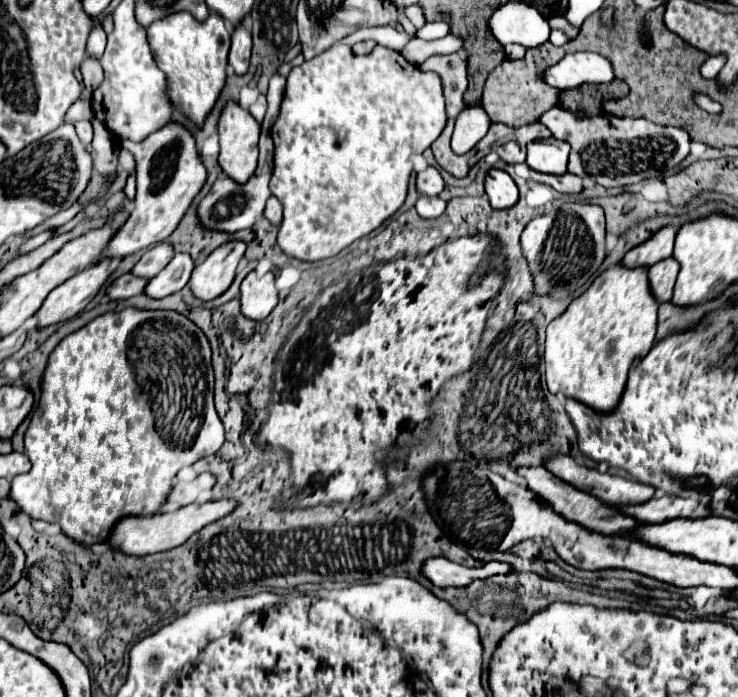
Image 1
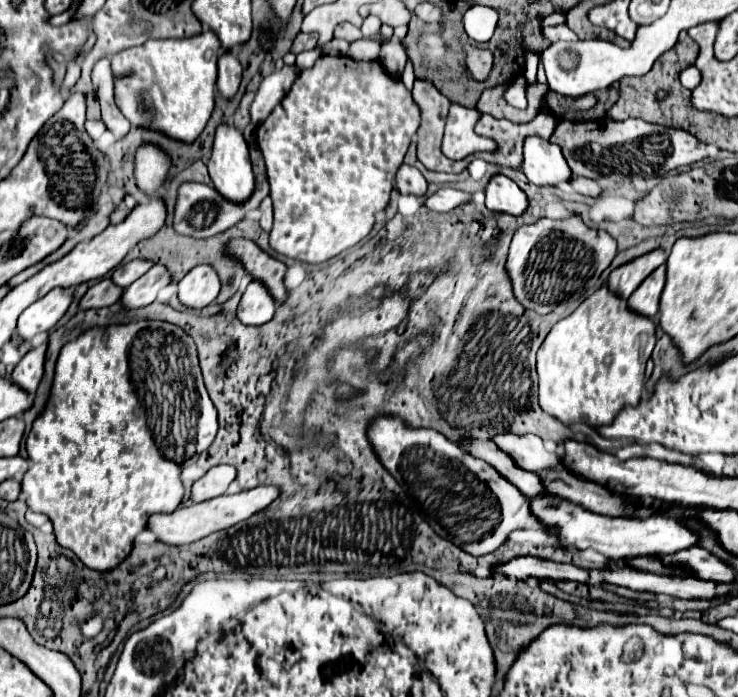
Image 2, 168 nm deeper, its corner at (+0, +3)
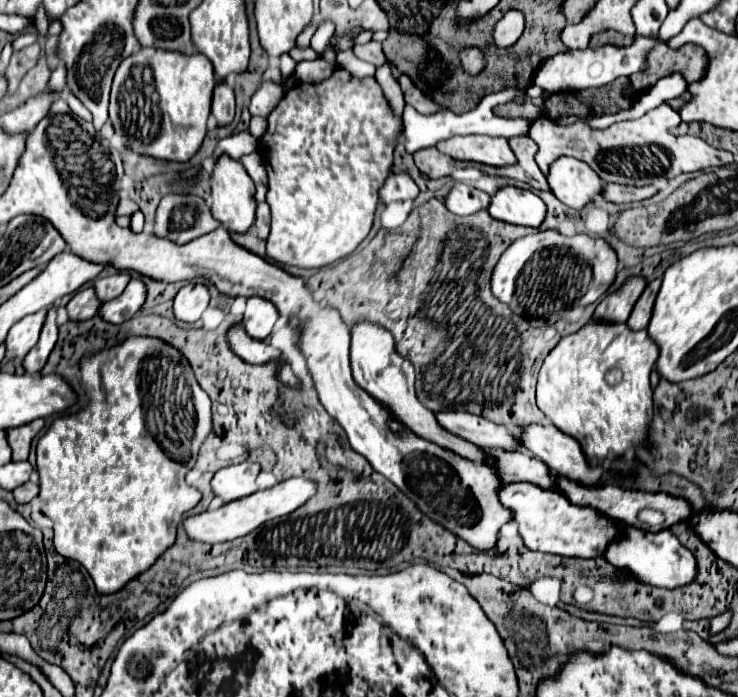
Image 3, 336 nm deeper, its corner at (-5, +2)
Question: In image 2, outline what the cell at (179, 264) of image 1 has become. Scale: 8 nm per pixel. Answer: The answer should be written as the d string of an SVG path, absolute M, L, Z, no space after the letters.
M153 265L143 277L139 277L135 283L131 283L123 291L123 295L119 299L119 305L127 311L147 307L149 303L155 301L159 289L163 289L169 283L171 283L171 277L169 277L167 269L161 267L161 265Z

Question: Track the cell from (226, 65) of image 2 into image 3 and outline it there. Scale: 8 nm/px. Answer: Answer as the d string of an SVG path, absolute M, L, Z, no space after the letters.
M220 82L214 88L214 98L212 98L212 114L218 120L220 126L230 124L234 118L234 108L236 108L236 96L234 88L228 82Z

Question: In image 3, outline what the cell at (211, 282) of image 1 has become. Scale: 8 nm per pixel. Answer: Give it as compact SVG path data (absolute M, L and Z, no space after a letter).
M188 282L174 298L174 316L182 322L196 322L210 304L208 286L202 282Z

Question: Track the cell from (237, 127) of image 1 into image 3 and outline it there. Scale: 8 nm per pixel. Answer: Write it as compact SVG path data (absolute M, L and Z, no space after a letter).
M222 154L216 160L212 178L210 178L210 186L212 186L212 214L216 220L220 220L222 224L228 224L230 232L246 232L252 224L254 224L254 214L256 214L256 198L254 198L254 182L248 176L246 168L242 162L230 158L228 154Z

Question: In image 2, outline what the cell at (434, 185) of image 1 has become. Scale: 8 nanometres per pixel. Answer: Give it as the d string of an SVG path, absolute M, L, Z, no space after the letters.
M401 165L395 175L395 189L401 195L425 195L427 181L415 167Z

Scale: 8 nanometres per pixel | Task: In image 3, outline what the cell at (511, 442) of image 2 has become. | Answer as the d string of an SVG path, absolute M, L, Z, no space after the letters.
M464 410L436 414L440 426L470 440L482 448L500 448L504 452L516 452L520 448L520 438L506 426L488 422L486 418L476 418Z

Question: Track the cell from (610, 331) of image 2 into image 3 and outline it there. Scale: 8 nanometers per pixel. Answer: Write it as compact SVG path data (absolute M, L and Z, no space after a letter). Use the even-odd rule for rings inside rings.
M590 318L578 332L564 336L546 356L538 374L538 408L558 430L580 442L588 460L596 458L598 462L602 462L610 450L616 454L624 454L624 450L634 448L638 442L644 440L648 422L652 418L650 372L658 354L660 350L646 330L636 332L622 322L596 322L594 318ZM614 368L622 372L622 380L616 384L608 384L606 374Z

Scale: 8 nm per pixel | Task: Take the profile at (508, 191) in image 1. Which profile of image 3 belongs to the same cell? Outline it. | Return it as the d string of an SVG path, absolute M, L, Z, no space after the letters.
M502 186L490 200L490 216L508 224L522 224L538 228L544 220L546 206L530 190L516 186Z

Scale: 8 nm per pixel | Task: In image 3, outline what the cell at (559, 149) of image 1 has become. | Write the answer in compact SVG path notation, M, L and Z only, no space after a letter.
M566 156L554 160L544 176L552 194L574 210L580 210L584 204L594 200L594 196L598 196L604 186L590 166Z

